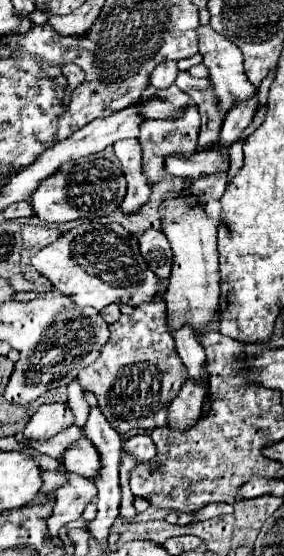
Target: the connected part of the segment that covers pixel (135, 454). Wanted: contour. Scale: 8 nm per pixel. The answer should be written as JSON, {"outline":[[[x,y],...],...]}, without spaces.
{"outline":[[[146,434],[146,436],[130,436],[126,442],[124,442],[124,452],[130,454],[132,458],[136,458],[138,462],[150,462],[154,456],[156,456],[156,446],[152,442],[152,438]]]}

